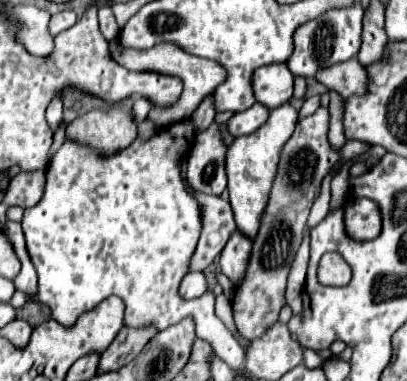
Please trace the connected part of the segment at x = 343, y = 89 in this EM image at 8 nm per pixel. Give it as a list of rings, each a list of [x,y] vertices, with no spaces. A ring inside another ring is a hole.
[[[357,58],[321,68],[315,74],[315,80],[327,86],[327,90],[335,90],[341,96],[365,92],[365,68],[357,62]]]

